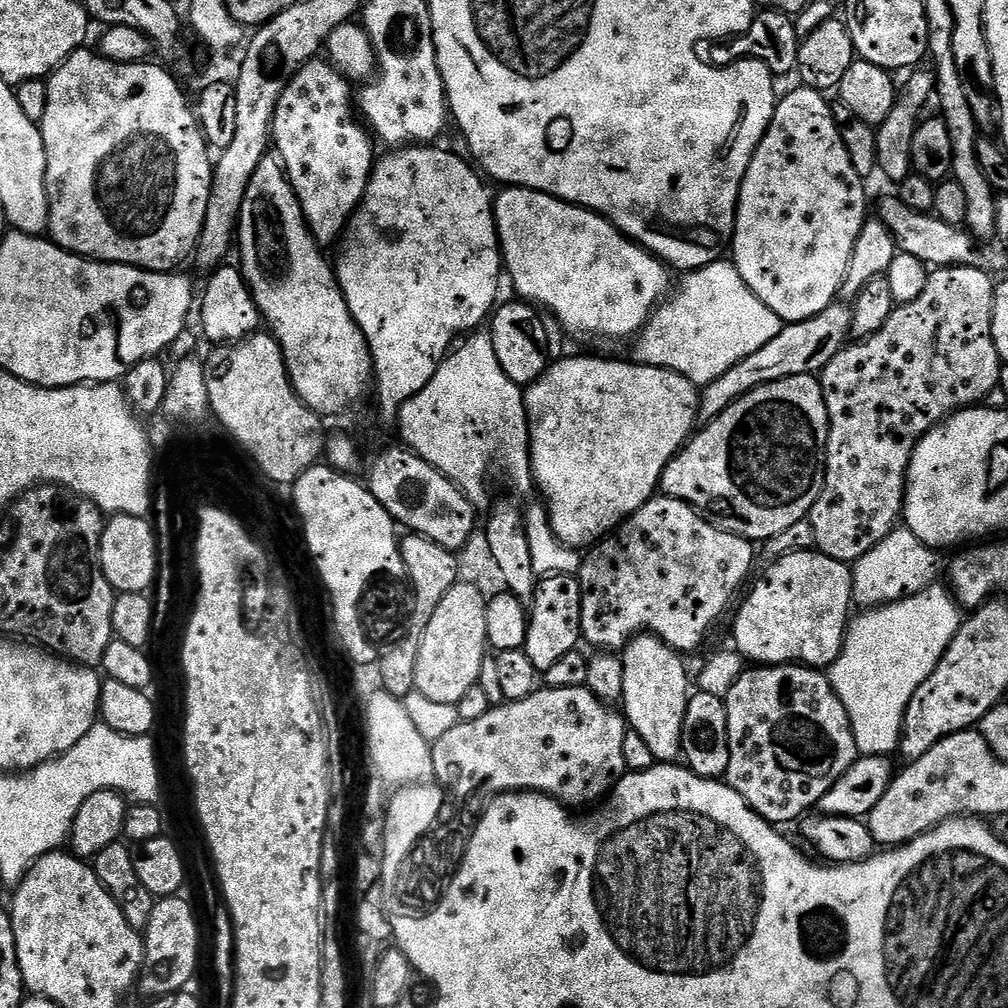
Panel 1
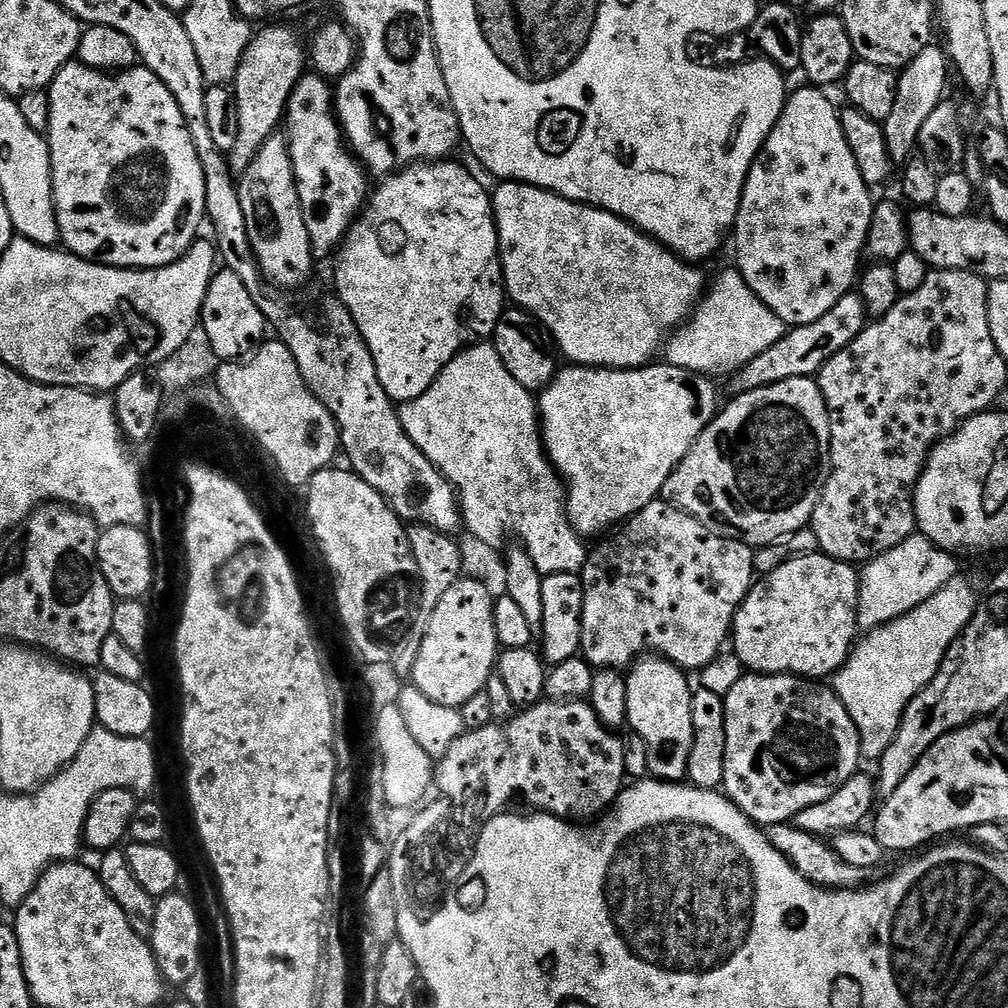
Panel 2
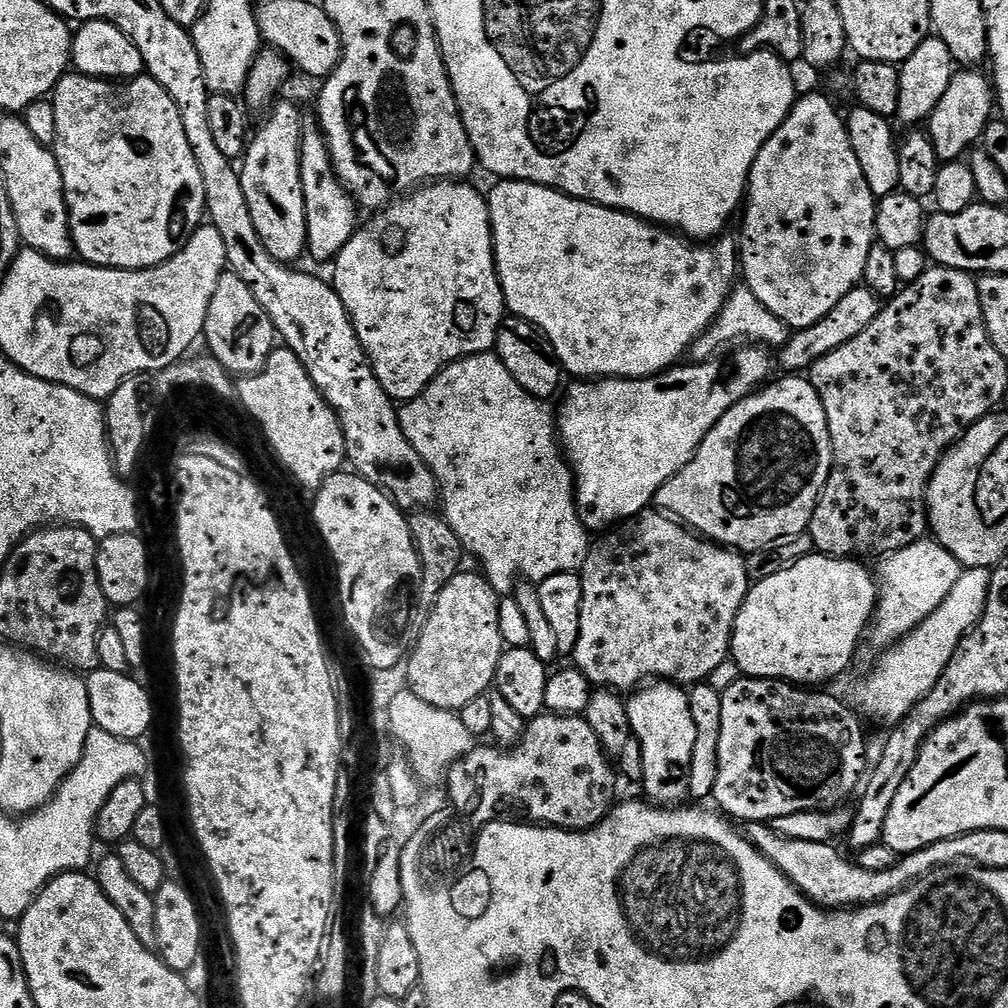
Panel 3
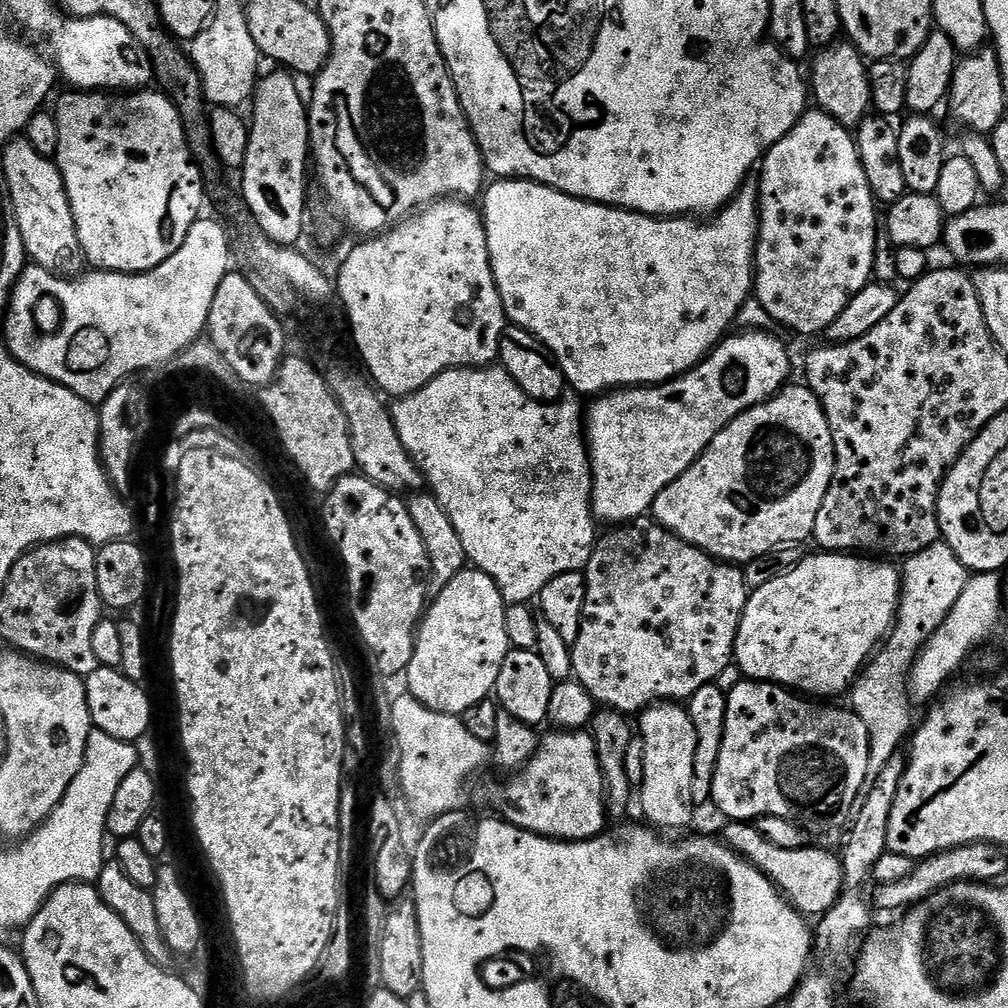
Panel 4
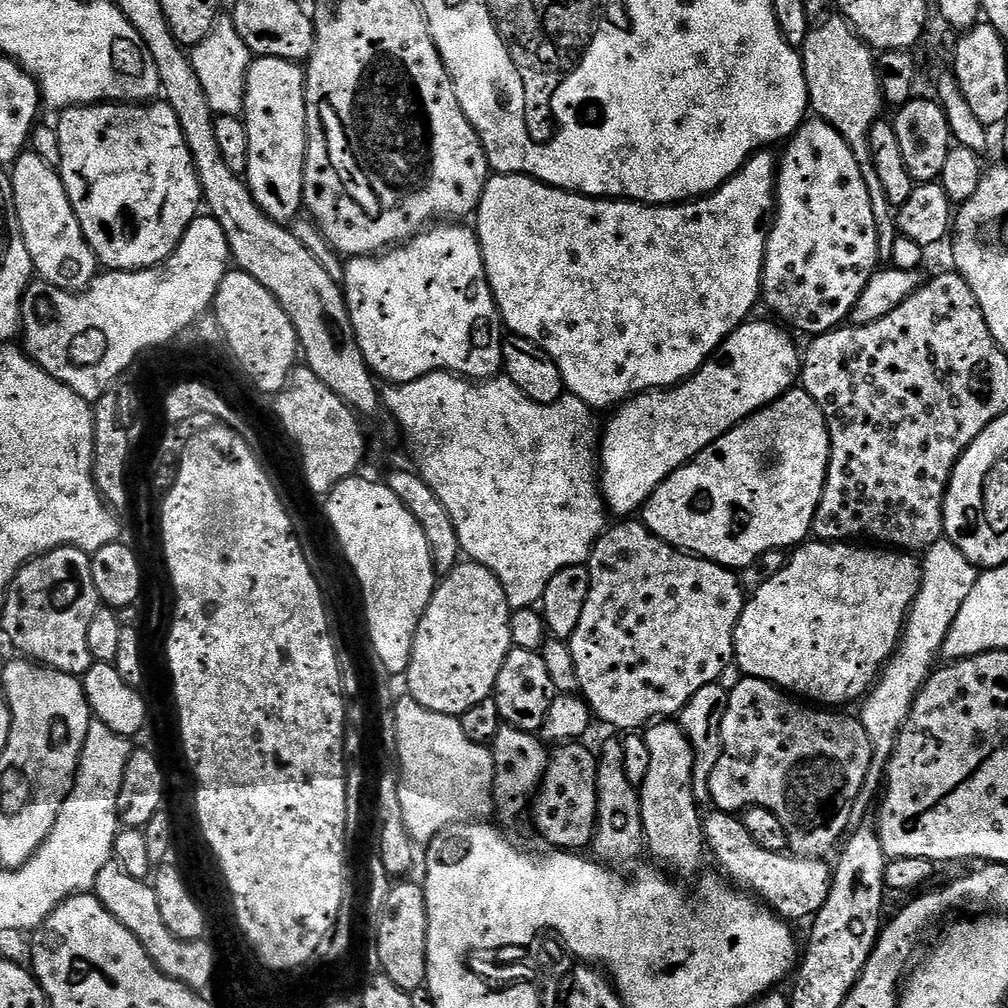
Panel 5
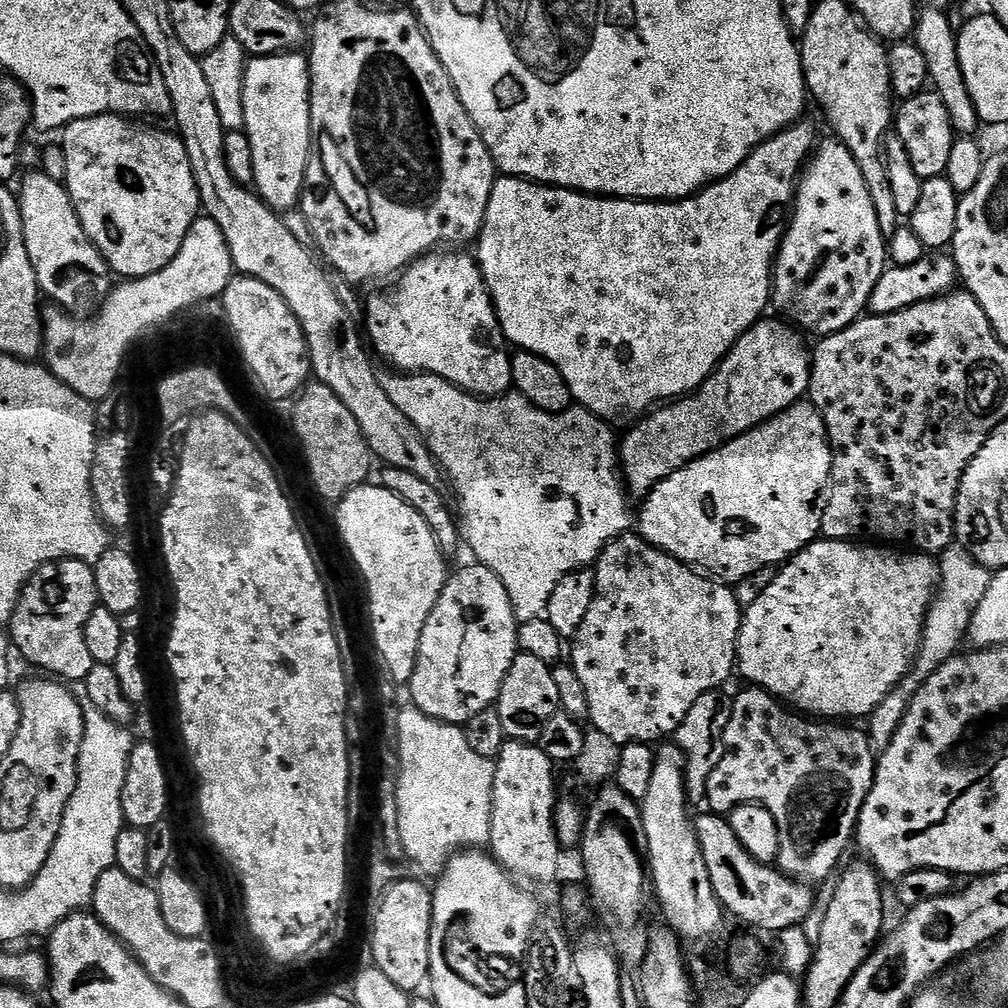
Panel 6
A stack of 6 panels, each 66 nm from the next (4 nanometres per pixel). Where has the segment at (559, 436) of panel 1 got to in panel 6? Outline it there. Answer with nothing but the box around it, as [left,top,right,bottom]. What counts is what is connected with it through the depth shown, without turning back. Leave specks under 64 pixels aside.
[618,318,812,498]

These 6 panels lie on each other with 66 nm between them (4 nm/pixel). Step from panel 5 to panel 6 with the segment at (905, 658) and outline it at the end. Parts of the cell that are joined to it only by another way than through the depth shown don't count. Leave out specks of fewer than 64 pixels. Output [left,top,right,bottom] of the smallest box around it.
[867,546,990,750]

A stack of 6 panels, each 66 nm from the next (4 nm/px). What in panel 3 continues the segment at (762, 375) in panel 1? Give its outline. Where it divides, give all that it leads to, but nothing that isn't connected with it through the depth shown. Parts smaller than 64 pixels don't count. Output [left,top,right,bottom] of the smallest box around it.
[778,286,881,374]

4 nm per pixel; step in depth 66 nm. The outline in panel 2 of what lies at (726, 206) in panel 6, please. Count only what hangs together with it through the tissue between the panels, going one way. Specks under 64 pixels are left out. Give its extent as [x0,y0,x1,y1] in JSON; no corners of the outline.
[492,182,706,368]

